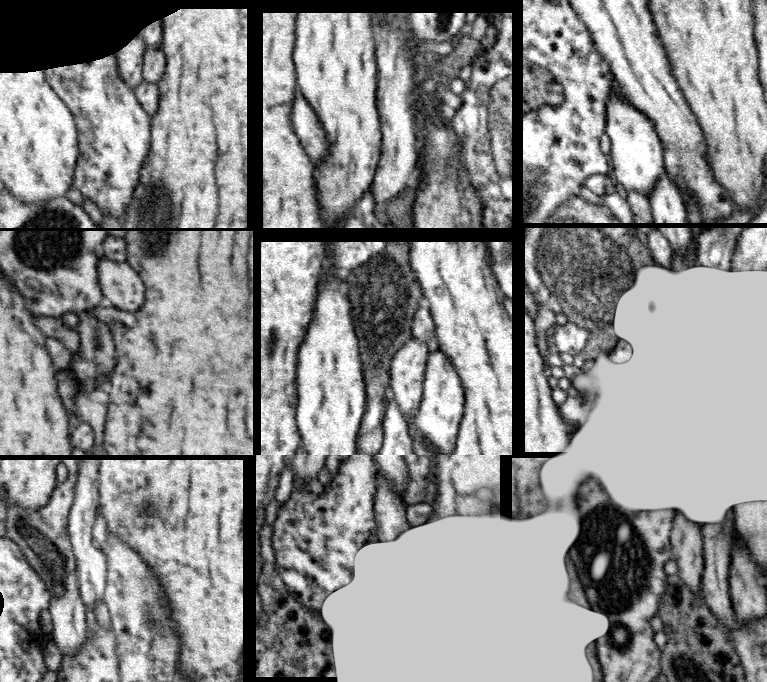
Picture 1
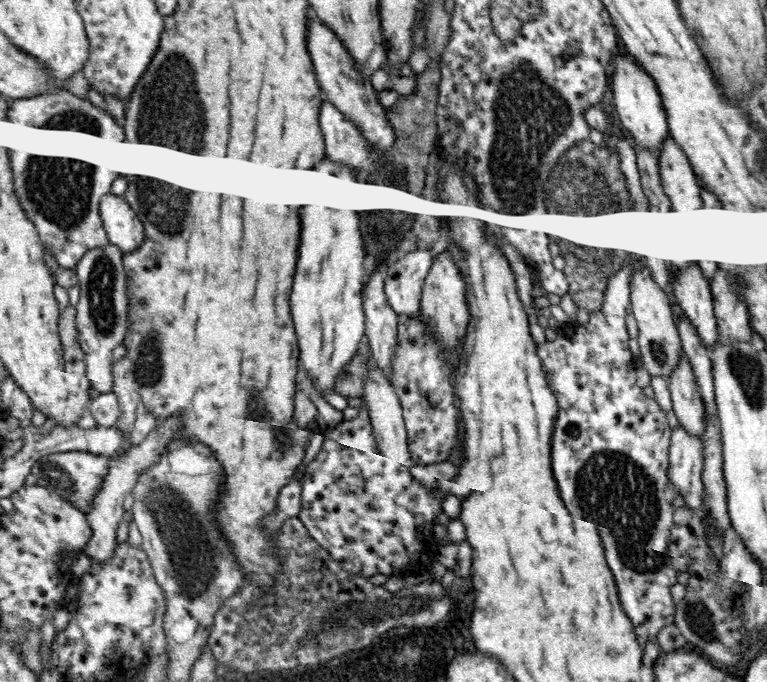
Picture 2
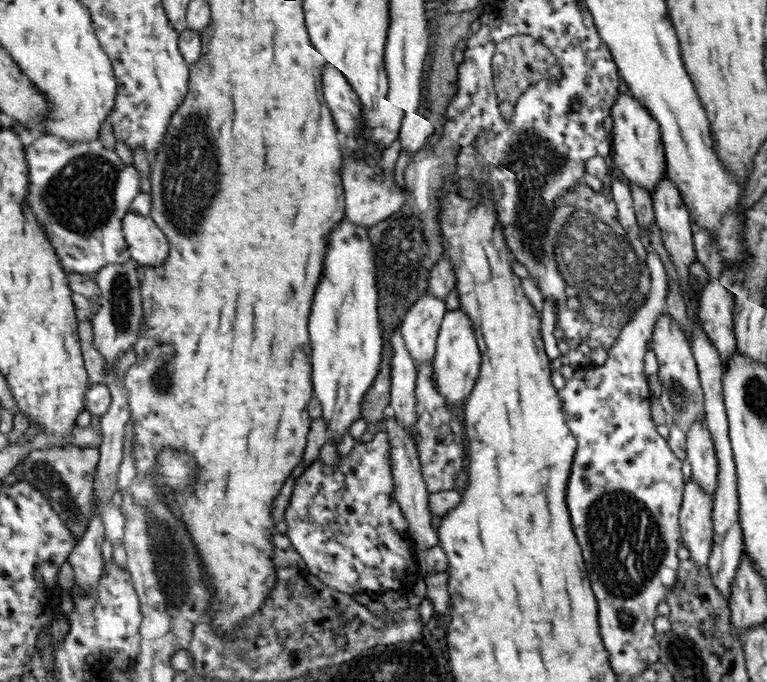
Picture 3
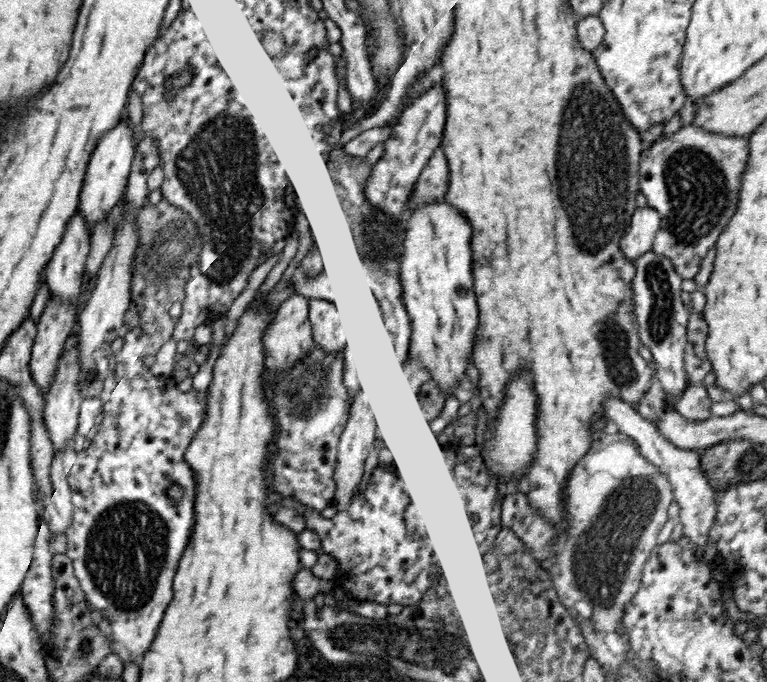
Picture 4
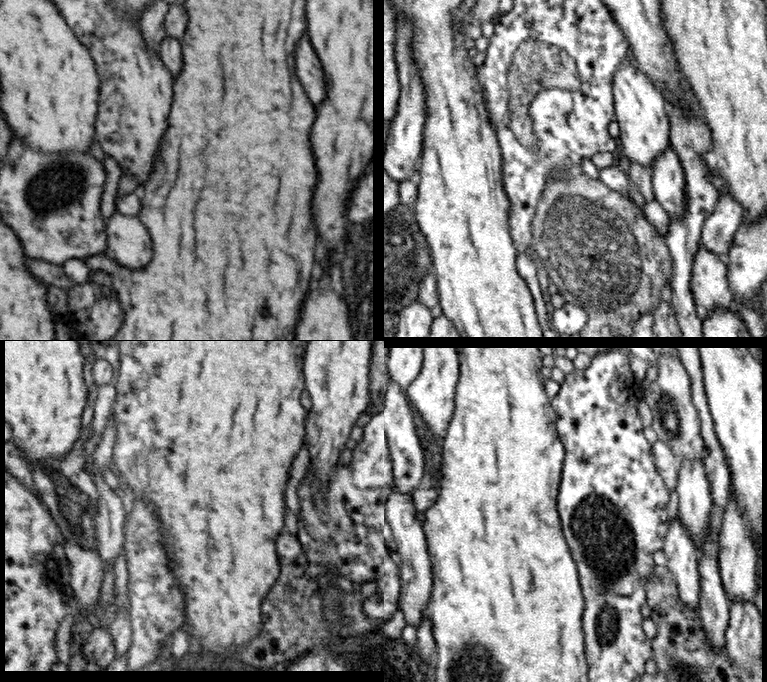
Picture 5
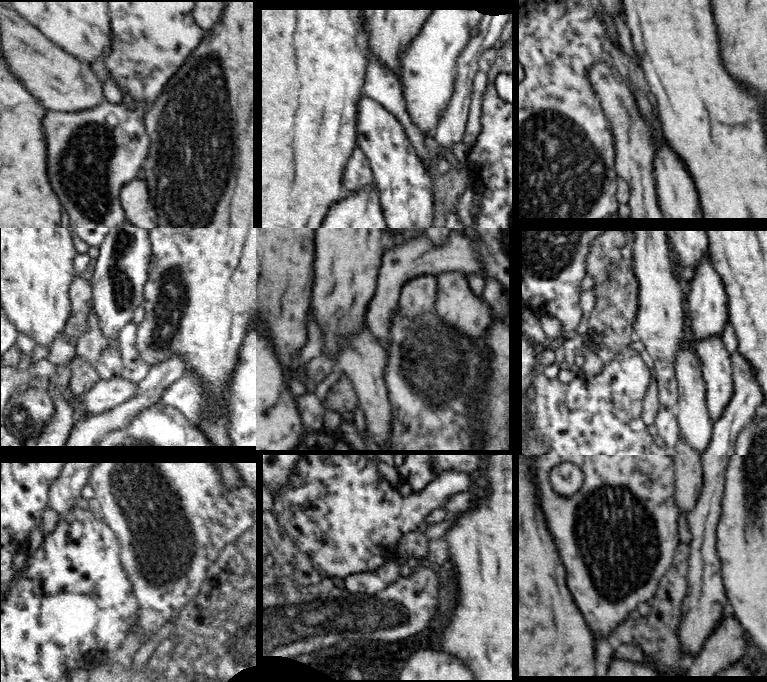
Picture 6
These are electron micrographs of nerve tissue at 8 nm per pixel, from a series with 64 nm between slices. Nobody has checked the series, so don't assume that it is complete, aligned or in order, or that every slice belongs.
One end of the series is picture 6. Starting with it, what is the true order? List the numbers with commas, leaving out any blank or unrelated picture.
6, 4, 2, 3, 1, 5

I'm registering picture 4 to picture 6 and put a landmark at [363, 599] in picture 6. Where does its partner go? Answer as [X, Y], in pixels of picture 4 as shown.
[370, 625]

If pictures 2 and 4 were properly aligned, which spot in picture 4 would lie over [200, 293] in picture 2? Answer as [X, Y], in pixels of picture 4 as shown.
[568, 302]

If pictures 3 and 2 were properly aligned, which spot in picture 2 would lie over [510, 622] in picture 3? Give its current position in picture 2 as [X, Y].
[529, 598]

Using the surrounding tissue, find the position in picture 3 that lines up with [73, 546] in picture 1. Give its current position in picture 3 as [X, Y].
[96, 502]

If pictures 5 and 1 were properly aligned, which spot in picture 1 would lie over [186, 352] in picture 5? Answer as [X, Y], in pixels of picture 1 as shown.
[169, 408]

